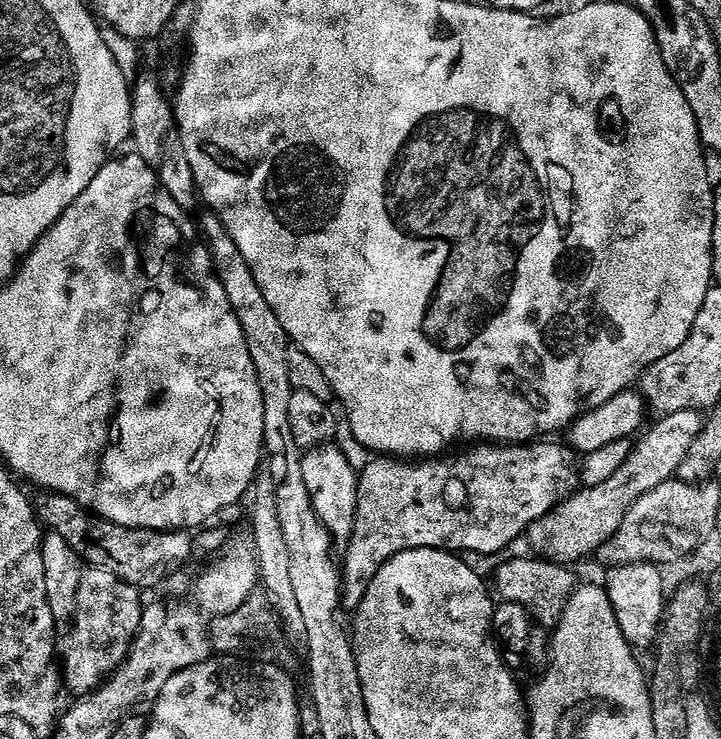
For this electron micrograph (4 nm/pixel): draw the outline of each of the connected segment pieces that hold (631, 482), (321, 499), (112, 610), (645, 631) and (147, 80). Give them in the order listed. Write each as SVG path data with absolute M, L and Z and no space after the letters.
M687 408L660 416L657 421L657 424L649 423L635 437L632 453L622 466L618 466L618 470L614 470L614 474L610 474L610 478L606 478L606 482L598 482L598 486L593 488L577 487L572 495L554 505L545 516L528 527L526 541L537 557L565 566L571 565L571 560L591 557L615 534L634 501L654 490L654 486L675 477L678 462L682 462L686 450L690 450L690 442L694 442L698 430L702 430L704 416L695 408Z
M335 443L320 444L316 448L309 448L301 455L302 482L306 482L306 494L310 494L310 506L314 506L314 514L318 514L318 522L326 526L333 545L343 550L348 547L348 540L352 536L352 527L356 524L356 481L357 469L352 469L348 456L340 448L335 448Z
M45 531L40 541L40 549L46 574L46 598L50 602L50 614L56 627L56 655L62 673L62 684L67 691L69 688L73 692L73 697L79 698L104 683L131 650L132 640L136 637L144 613L144 604L140 600L142 592L130 582L122 582L122 578L110 574L110 570L102 570L86 563L78 553L70 550L62 534Z
M634 562L633 564L614 564L607 569L602 579L604 593L610 598L614 618L618 618L618 630L628 639L633 649L651 649L660 631L660 621L664 618L666 588L660 577L661 569L655 564Z
M152 76L135 77L130 88L132 109L130 110L130 144L131 151L156 172L158 183L164 187L166 194L178 202L178 206L185 210L192 210L198 204L198 193L194 174L190 170L190 162L186 162L186 150L182 150L182 138L176 129L176 119L172 113L172 105L161 81Z

